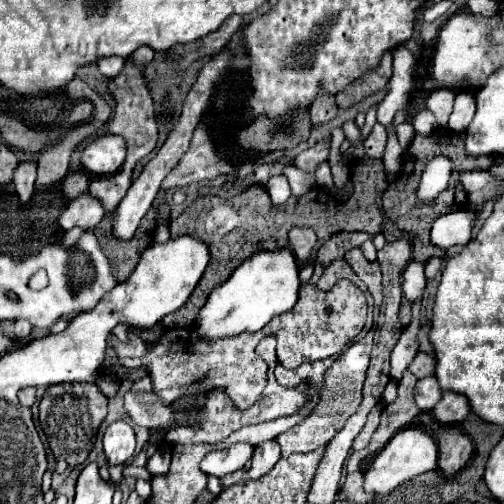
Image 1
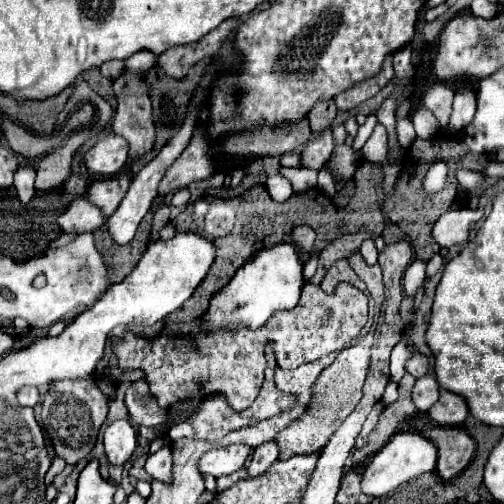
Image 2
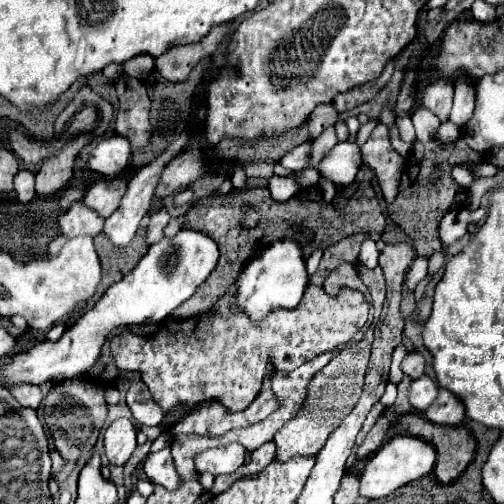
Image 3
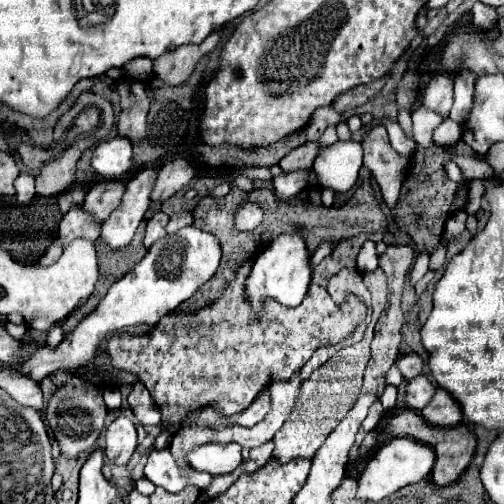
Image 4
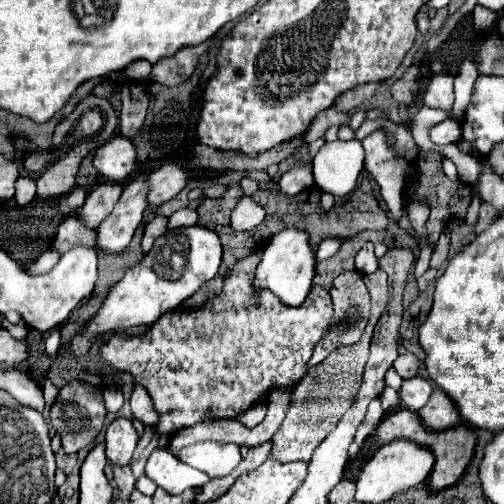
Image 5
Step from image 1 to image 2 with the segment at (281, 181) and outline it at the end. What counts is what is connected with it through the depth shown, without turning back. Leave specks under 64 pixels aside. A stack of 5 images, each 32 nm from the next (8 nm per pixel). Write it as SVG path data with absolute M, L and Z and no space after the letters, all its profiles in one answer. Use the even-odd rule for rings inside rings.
M280 174L270 176L268 182L266 182L266 188L268 188L268 192L270 192L274 202L286 202L292 196L290 182L284 176L280 176Z

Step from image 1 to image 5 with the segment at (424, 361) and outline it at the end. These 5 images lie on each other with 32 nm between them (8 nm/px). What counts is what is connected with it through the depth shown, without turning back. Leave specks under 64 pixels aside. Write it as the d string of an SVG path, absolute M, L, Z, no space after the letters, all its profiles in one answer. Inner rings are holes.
M402 352L402 354L394 360L394 368L398 370L398 374L400 374L404 380L416 376L416 374L420 372L420 366L422 366L420 360L418 360L414 354L410 354L410 352Z

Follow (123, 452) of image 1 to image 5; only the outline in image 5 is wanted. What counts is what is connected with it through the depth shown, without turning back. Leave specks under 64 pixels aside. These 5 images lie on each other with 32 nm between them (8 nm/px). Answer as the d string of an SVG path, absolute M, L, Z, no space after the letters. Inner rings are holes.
M116 418L106 430L106 456L112 464L126 466L138 442L136 428L130 418Z

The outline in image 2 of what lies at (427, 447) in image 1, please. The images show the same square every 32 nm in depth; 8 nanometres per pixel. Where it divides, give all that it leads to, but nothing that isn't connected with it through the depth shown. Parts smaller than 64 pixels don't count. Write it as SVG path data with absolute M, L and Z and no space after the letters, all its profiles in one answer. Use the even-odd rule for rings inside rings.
M414 430L396 432L396 436L392 436L392 440L388 440L388 444L372 458L366 472L362 474L362 492L370 494L370 496L384 496L384 494L396 490L400 484L404 484L412 478L418 478L424 472L436 470L436 454L438 454L438 450L432 444L432 440L428 440L420 432L414 432Z

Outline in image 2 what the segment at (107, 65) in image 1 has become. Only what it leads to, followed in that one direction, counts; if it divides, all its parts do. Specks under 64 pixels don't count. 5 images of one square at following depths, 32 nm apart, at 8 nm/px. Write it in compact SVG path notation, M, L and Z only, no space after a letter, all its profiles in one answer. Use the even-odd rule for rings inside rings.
M108 60L108 62L104 62L104 64L100 66L102 76L112 78L112 80L114 80L116 76L120 76L122 70L124 70L124 62L122 62L122 60Z

